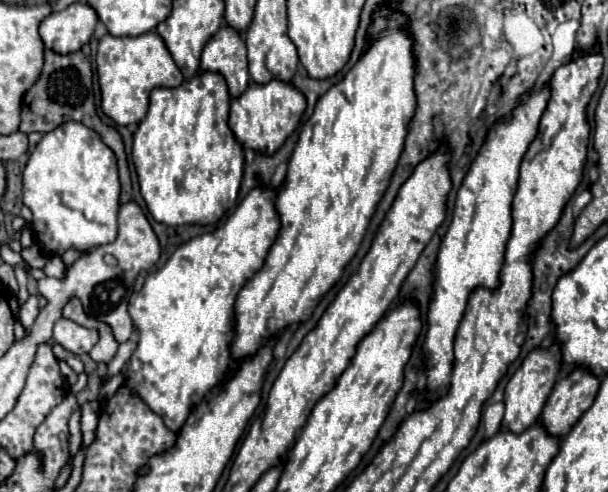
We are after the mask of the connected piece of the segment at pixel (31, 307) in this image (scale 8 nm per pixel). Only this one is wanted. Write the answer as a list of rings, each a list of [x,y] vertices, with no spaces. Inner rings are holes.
[[[30,296],[26,304],[20,308],[20,322],[24,324],[24,328],[28,328],[36,316],[38,316],[38,298]]]

